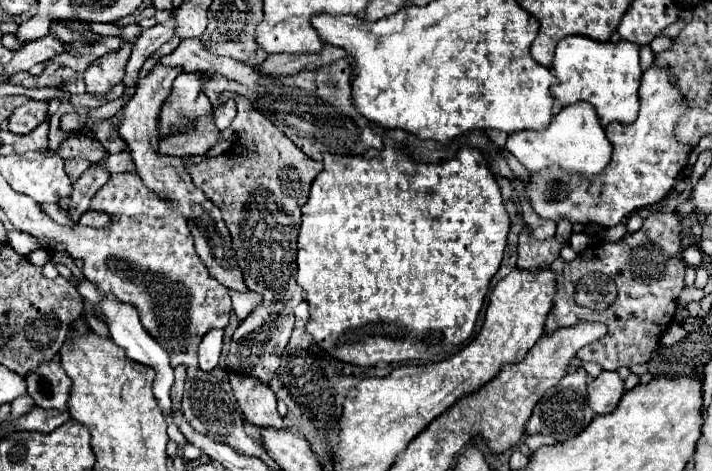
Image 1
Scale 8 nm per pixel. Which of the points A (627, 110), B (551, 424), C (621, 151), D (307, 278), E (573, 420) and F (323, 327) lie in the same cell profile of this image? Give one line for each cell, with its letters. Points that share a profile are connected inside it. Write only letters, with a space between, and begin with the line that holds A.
A
B E
C
D F

